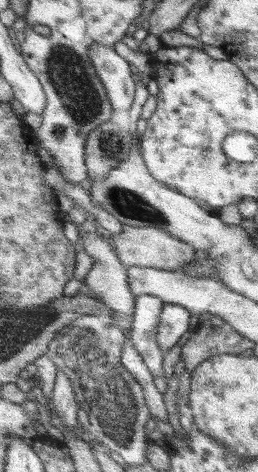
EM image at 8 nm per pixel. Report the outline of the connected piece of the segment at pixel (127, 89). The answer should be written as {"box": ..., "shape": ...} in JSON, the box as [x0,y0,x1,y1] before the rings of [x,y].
{"box":[89,43,134,110],"shape":[[[94,43],[89,48],[89,59],[105,85],[114,110],[130,110],[134,100],[134,78],[130,64],[109,46]]]}

